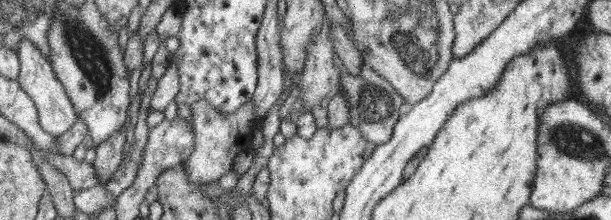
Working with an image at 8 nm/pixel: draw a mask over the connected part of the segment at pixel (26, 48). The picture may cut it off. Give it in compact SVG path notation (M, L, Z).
M25 38L25 40L21 40L17 53L20 60L20 73L17 78L19 86L35 104L38 112L38 124L41 125L41 128L51 136L59 137L78 122L75 110L69 102L69 96L57 78L51 61L45 58L37 44Z

